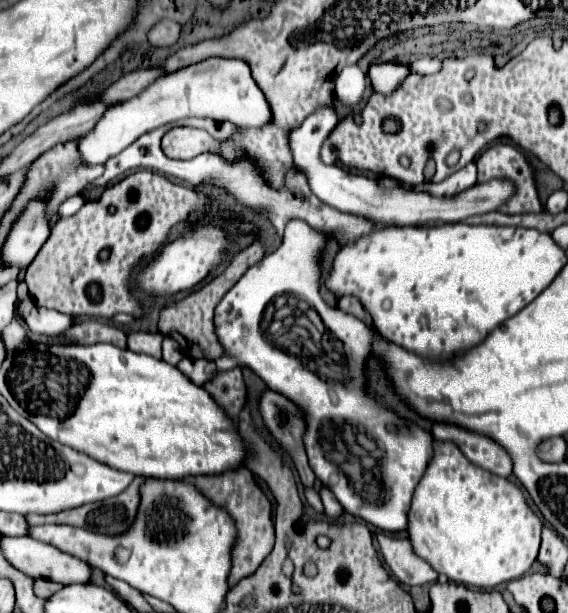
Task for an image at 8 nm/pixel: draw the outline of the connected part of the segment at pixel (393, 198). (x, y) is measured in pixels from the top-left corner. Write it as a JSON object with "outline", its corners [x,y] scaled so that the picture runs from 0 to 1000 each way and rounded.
{"outline":[[[570,176],[553,186],[546,186],[525,209],[518,209],[507,219],[507,235],[514,248],[514,268],[525,281],[532,281],[546,300],[549,316],[556,316],[570,333],[585,333],[588,339],[599,339],[602,346],[630,349],[641,356],[683,362],[683,365],[743,365],[743,362],[761,362],[761,359],[782,359],[782,362],[806,362],[835,349],[856,349],[873,343],[880,333],[887,333],[905,307],[898,297],[880,297],[866,294],[859,300],[838,300],[817,313],[810,313],[799,323],[764,323],[754,313],[732,313],[718,310],[722,303],[701,303],[697,310],[676,310],[665,303],[662,290],[644,290],[644,287],[623,287],[606,281],[595,271],[574,271],[563,258],[563,238],[577,225],[577,219],[588,212],[595,202],[592,183]]]}

